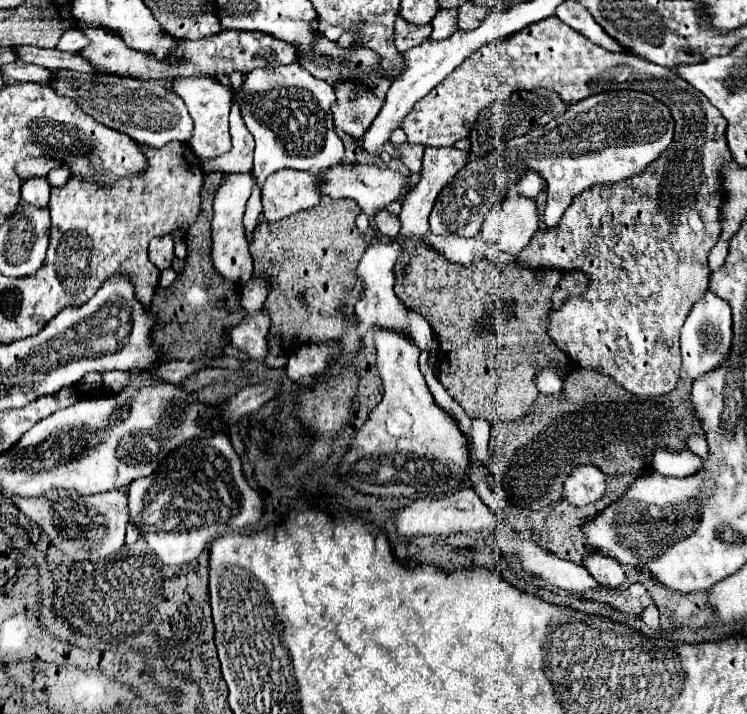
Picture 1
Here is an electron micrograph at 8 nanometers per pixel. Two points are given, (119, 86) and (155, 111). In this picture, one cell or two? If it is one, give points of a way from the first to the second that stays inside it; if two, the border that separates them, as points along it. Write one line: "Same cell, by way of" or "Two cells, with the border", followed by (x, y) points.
Same cell, by way of (138, 101)

